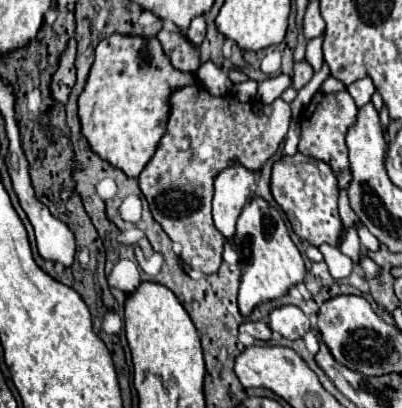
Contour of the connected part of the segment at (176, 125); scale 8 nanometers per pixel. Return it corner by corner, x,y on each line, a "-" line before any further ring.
187,86
171,96
171,116
167,134
161,138
155,156
139,176
153,218
163,226
173,242
181,246
181,260
193,270
213,274
221,266
225,238
211,218
213,180
235,158
245,168
257,172
285,140
291,108
277,98
271,104
259,100
239,102
233,94
211,96
203,86

